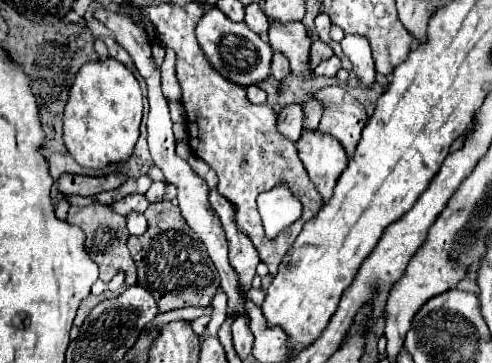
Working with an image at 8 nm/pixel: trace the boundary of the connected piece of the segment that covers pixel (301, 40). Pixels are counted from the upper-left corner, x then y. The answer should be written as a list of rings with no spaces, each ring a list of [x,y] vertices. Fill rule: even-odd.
[[[299,21],[287,25],[273,23],[269,27],[269,45],[289,59],[293,75],[301,79],[309,79],[315,75],[313,71],[307,71],[307,55],[311,51],[311,39],[303,23]]]

